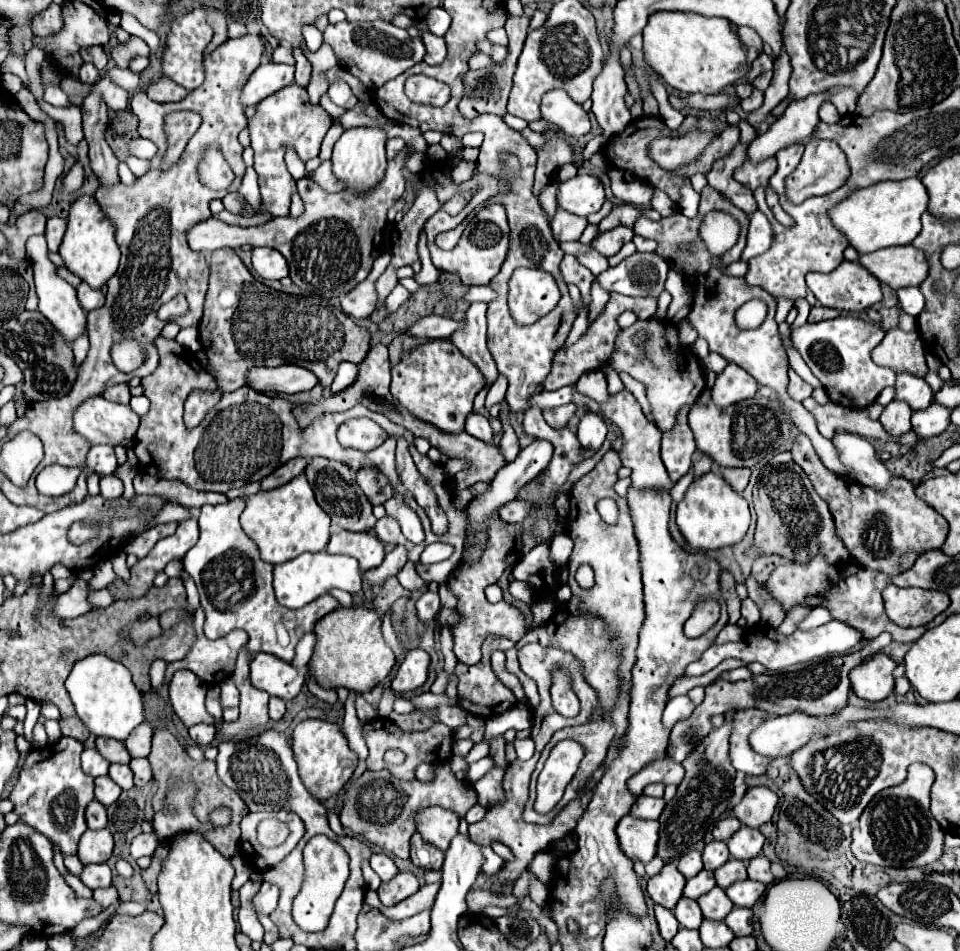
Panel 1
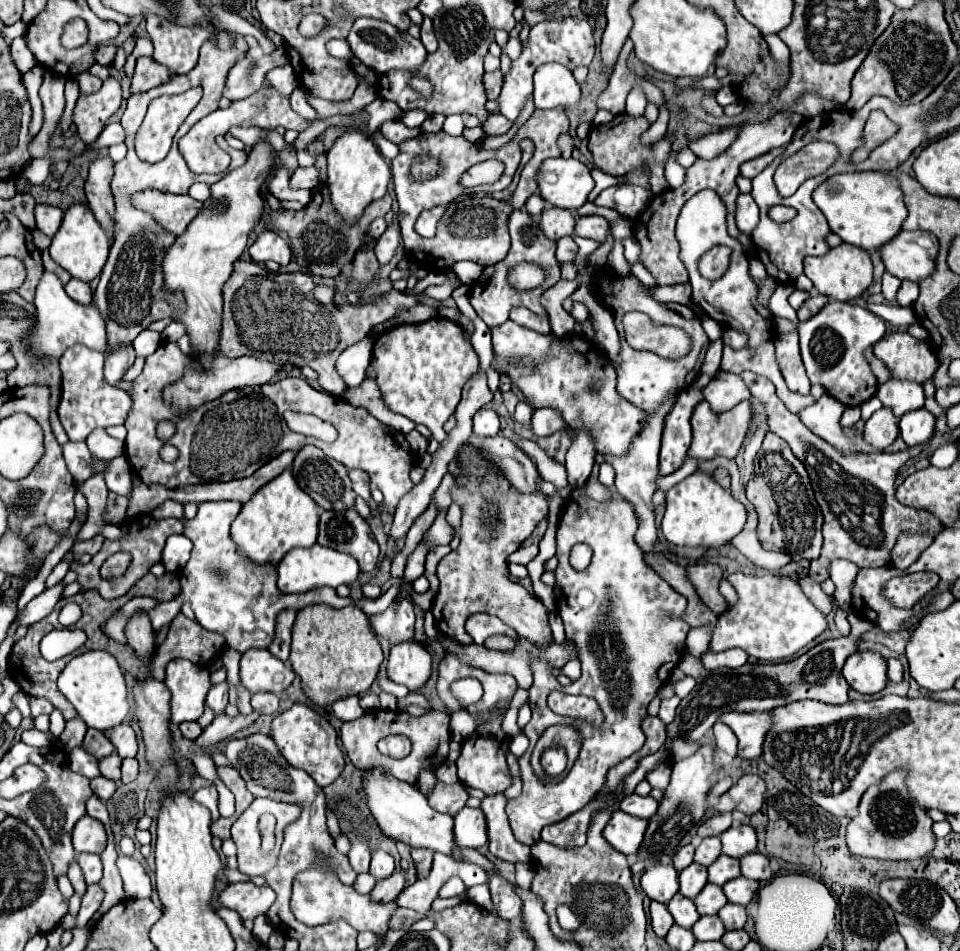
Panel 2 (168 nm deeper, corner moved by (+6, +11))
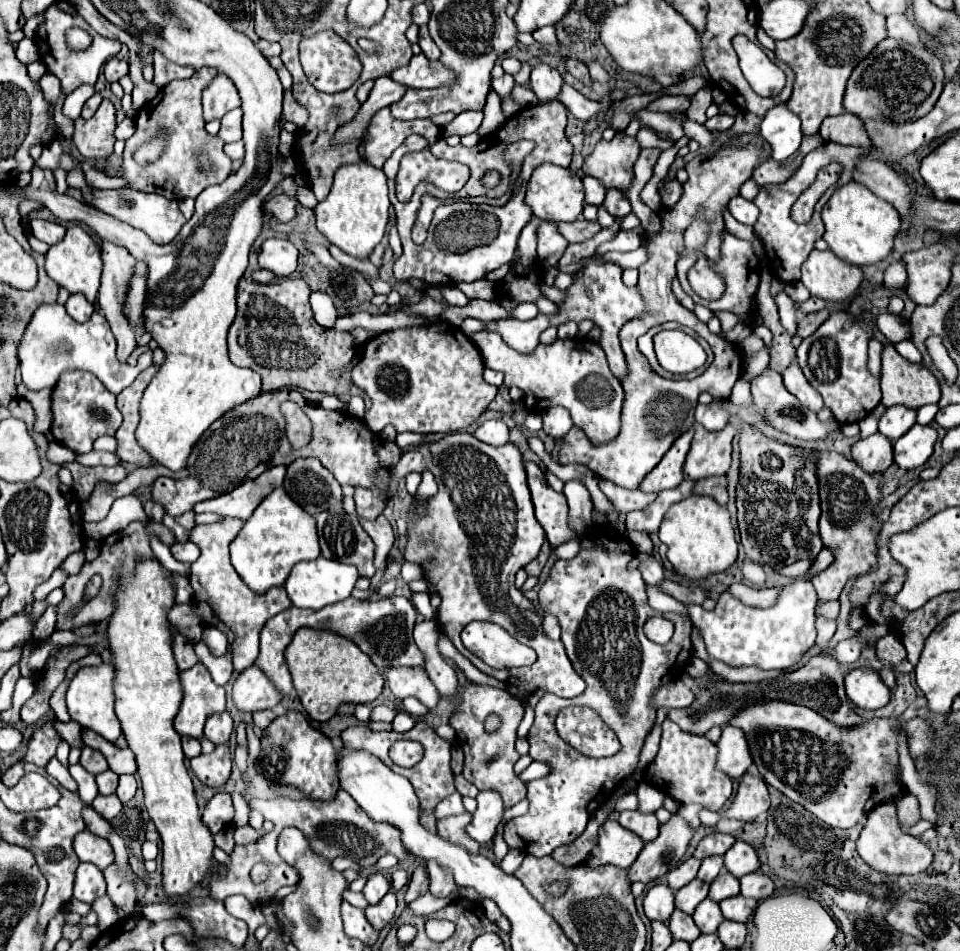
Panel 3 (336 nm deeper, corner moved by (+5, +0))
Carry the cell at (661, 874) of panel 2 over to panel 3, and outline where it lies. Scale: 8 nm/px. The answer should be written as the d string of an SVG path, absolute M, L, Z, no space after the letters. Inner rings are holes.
M653 885L645 895L643 907L649 921L667 923L671 919L671 913L675 911L673 891L667 885Z

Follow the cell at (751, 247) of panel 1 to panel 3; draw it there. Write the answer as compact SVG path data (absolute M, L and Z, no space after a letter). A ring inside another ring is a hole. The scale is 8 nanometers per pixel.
M735 195L735 197L729 201L729 211L731 211L731 215L733 215L739 223L745 223L745 225L755 225L757 215L759 215L757 205L755 205L753 201L743 199L741 195Z

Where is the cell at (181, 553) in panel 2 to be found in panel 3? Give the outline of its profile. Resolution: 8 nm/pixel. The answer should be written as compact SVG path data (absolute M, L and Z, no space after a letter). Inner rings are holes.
M187 541L187 543L173 543L171 545L171 553L173 553L173 557L177 559L177 561L183 561L183 563L193 563L197 557L199 557L199 547L195 545L195 543L191 543L191 541Z

